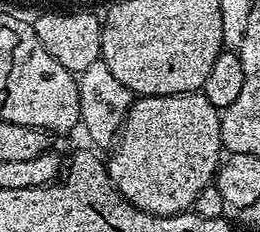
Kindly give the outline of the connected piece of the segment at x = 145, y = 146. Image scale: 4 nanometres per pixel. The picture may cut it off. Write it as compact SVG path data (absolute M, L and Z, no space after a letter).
M200 91L137 98L113 146L114 154L108 157L112 183L122 197L149 214L191 210L200 191L213 182L222 161L220 121L220 111Z

